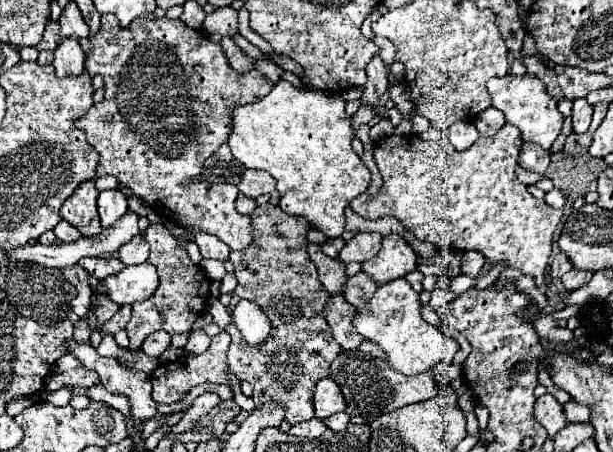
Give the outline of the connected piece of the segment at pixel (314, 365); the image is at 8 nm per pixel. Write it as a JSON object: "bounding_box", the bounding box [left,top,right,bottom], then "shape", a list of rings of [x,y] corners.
{"bounding_box":[226,203,342,425],"shape":[[[270,203],[258,205],[250,217],[254,223],[254,243],[244,251],[230,253],[238,287],[226,309],[232,313],[242,299],[258,301],[272,323],[272,331],[264,343],[252,347],[240,337],[240,331],[234,325],[228,325],[226,331],[230,333],[232,343],[226,353],[226,363],[240,379],[252,383],[256,407],[276,401],[284,405],[284,421],[298,425],[314,417],[314,387],[320,379],[330,377],[330,365],[342,353],[342,347],[334,343],[330,325],[324,317],[330,293],[326,293],[318,281],[318,271],[308,257],[306,235],[310,223],[304,217],[288,215],[278,205]]]}

